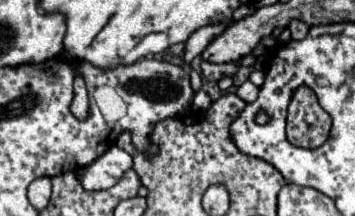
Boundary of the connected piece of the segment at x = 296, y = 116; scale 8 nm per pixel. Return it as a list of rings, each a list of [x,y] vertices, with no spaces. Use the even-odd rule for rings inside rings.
[[[300,86],[290,102],[288,108],[288,126],[286,126],[286,136],[288,142],[300,148],[320,148],[328,134],[330,134],[332,120],[330,116],[320,108],[316,94]]]

